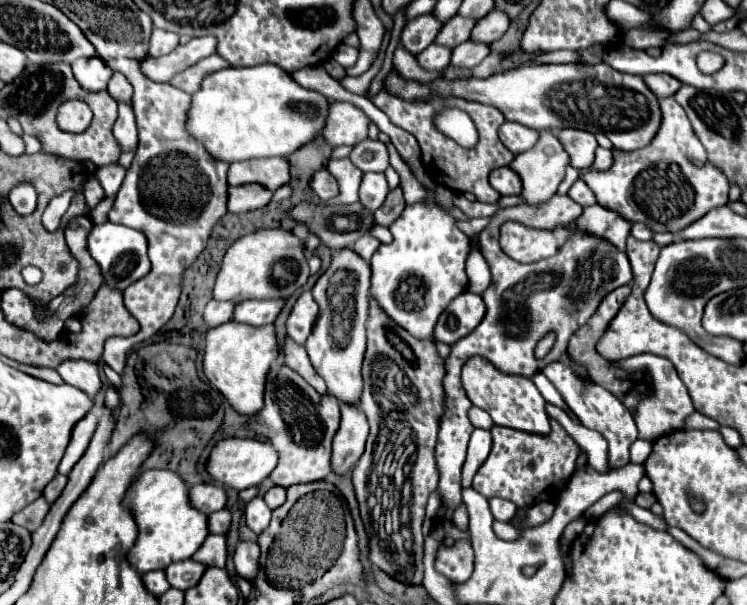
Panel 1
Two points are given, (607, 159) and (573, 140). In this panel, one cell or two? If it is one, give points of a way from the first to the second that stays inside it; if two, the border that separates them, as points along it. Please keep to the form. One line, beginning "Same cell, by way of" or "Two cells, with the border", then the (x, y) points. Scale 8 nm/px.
Two cells, with the border (593, 166), (598, 146)

